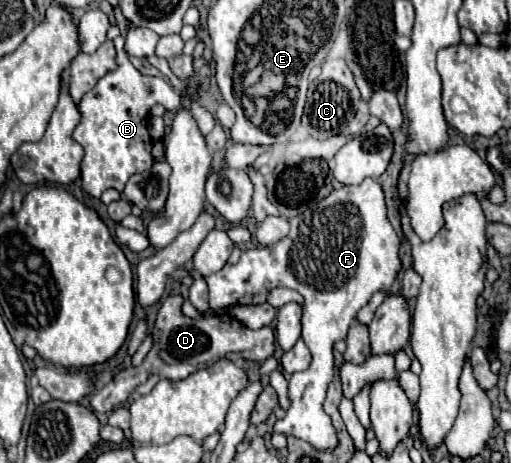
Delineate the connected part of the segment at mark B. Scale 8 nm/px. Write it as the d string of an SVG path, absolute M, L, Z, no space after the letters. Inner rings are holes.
M116 38L114 46L118 68L100 78L92 92L84 94L82 102L78 104L80 122L72 134L72 138L84 148L82 188L94 198L100 198L100 194L108 188L122 192L132 174L144 172L154 164L150 156L152 138L148 134L150 106L161 104L171 112L182 108L182 98L168 82L162 78L144 76L130 64L124 50L124 38Z

